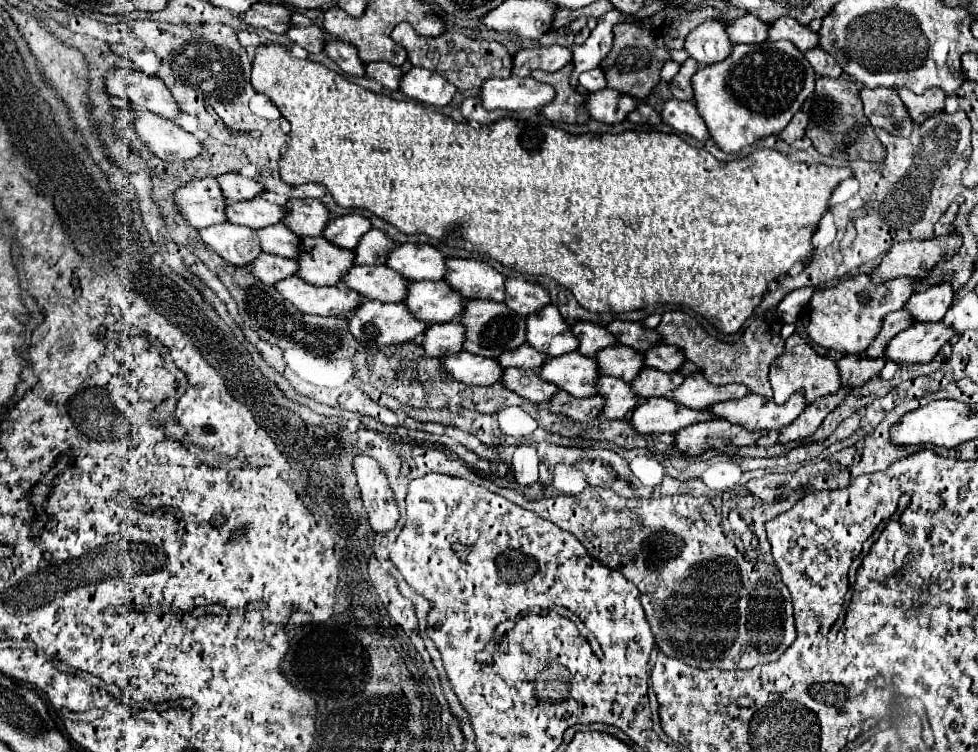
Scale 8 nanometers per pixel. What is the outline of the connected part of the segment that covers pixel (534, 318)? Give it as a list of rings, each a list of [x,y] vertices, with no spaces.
[[[547,305],[527,317],[527,343],[531,347],[535,347],[537,351],[545,353],[547,357],[559,357],[559,355],[571,353],[579,347],[579,339],[571,333],[571,327],[567,325],[565,317],[559,313],[559,309],[555,305]]]

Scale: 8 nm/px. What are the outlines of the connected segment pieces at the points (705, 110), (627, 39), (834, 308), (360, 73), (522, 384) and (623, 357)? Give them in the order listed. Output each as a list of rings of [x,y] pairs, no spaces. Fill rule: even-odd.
[[[765,41],[755,45],[735,45],[733,53],[715,63],[701,67],[693,77],[695,105],[705,119],[713,141],[727,153],[737,153],[745,145],[753,145],[757,139],[781,133],[791,117],[801,109],[803,101],[815,89],[815,71],[805,55],[791,41]]]
[[[699,7],[695,11],[679,13],[675,11],[675,19],[665,23],[665,27],[645,27],[643,23],[619,23],[613,27],[613,49],[601,61],[601,67],[607,75],[607,87],[633,95],[637,99],[645,99],[653,87],[659,83],[661,67],[671,59],[669,49],[683,49],[683,43],[691,29],[701,25],[703,21],[721,19],[721,11],[715,7]]]
[[[859,273],[841,281],[831,289],[821,289],[809,301],[809,307],[811,307],[809,325],[807,325],[809,337],[817,345],[835,349],[839,353],[863,353],[881,331],[881,323],[885,315],[905,307],[907,299],[917,291],[921,283],[923,279],[899,277],[899,279],[889,279],[885,283],[875,285],[869,273]]]
[[[337,41],[325,47],[327,55],[347,73],[353,77],[365,77],[365,63],[359,59],[357,49],[351,43]]]
[[[505,369],[503,383],[507,389],[515,391],[523,399],[529,399],[531,403],[549,401],[559,391],[559,387],[555,383],[543,381],[531,369]]]
[[[613,345],[605,347],[597,353],[599,371],[601,375],[613,375],[623,381],[633,381],[639,371],[645,367],[643,353],[627,347],[627,345]]]

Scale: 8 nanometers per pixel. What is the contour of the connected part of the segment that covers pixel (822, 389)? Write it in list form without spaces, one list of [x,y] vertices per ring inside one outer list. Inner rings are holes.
[[[793,333],[793,335],[785,341],[785,353],[779,355],[779,357],[771,363],[769,381],[771,381],[773,393],[775,393],[773,399],[775,399],[775,403],[779,403],[779,405],[783,405],[795,391],[803,393],[805,399],[807,399],[807,403],[813,403],[813,401],[819,399],[819,397],[833,395],[833,393],[841,387],[837,361],[815,353],[815,349],[811,349],[811,345],[809,345],[799,333]]]

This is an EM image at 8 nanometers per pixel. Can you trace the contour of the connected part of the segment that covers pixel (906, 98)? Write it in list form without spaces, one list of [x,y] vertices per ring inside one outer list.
[[[899,89],[897,93],[917,123],[923,123],[929,115],[935,115],[935,113],[945,109],[945,97],[947,95],[941,89],[929,89],[923,95],[915,95],[909,89]]]

